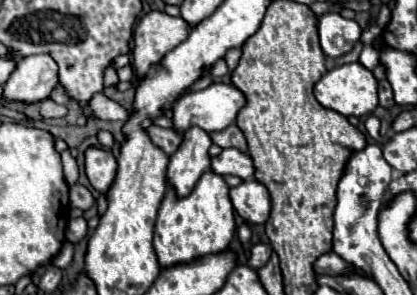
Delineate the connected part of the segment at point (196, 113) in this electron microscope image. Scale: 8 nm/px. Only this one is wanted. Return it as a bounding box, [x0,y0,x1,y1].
[172,83,244,133]

